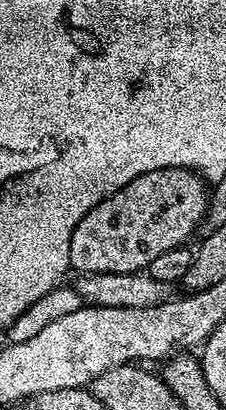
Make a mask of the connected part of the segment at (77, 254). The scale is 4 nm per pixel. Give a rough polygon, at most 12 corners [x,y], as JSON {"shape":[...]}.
{"shape":[[162,168],[70,236],[77,275],[141,273],[201,229],[209,187]]}

